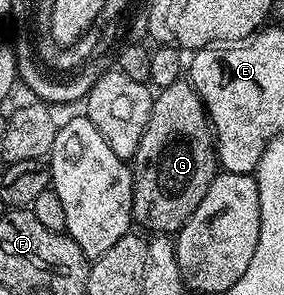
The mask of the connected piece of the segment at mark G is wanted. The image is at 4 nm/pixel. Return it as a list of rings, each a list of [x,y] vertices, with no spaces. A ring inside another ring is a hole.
[[[178,81],[160,88],[154,94],[151,117],[147,129],[143,129],[143,141],[135,149],[131,160],[133,173],[133,222],[139,228],[146,227],[149,233],[172,236],[195,213],[199,201],[211,189],[211,181],[218,175],[217,144],[213,141],[213,128],[209,126],[209,115],[205,111],[199,93],[188,81]]]

